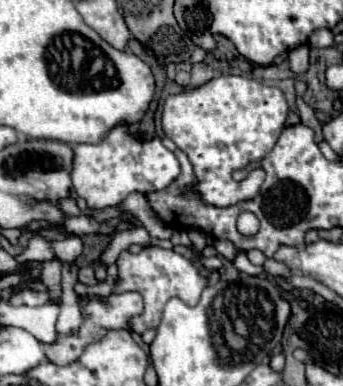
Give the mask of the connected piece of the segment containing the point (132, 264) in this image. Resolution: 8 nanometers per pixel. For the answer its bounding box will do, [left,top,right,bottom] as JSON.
[112,246,208,334]

